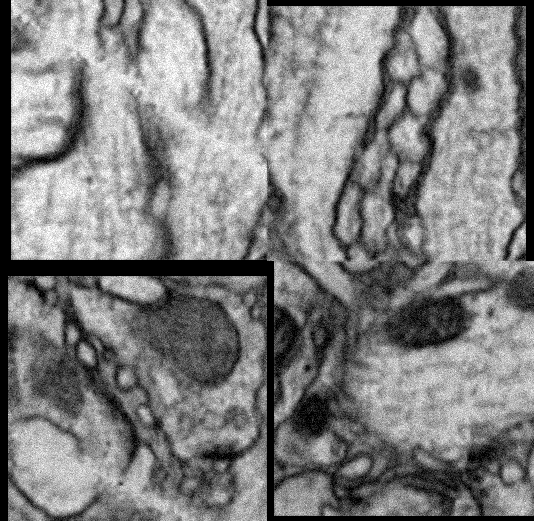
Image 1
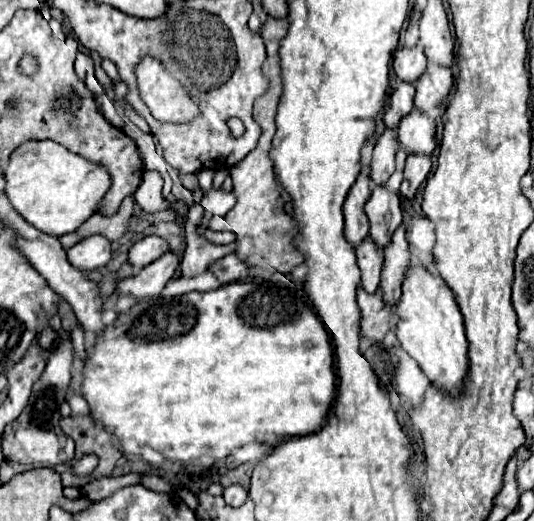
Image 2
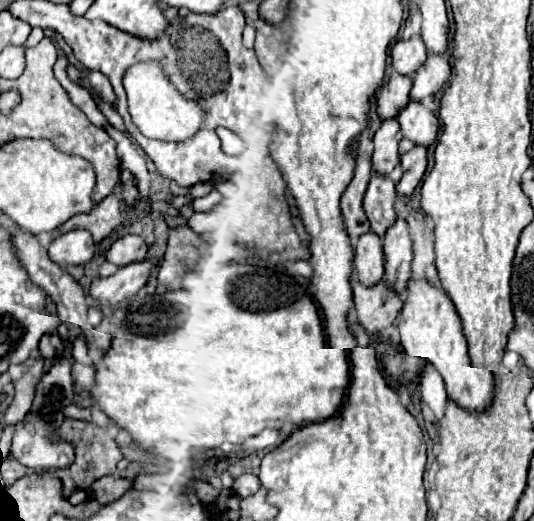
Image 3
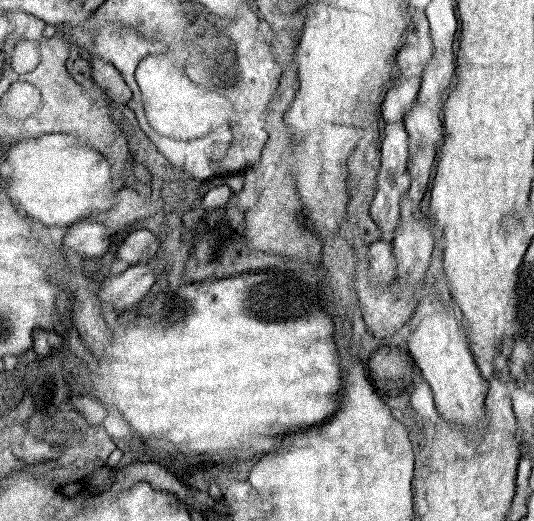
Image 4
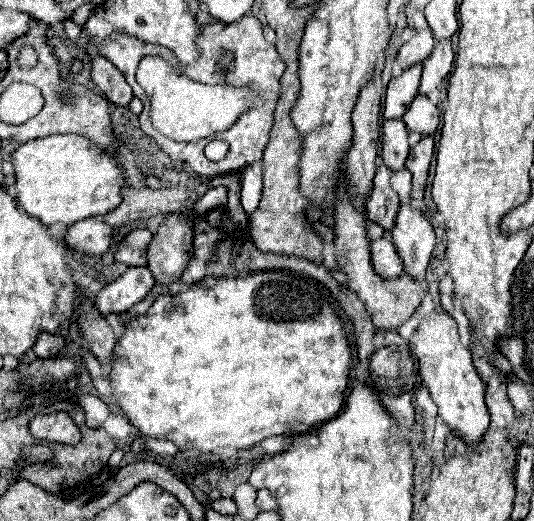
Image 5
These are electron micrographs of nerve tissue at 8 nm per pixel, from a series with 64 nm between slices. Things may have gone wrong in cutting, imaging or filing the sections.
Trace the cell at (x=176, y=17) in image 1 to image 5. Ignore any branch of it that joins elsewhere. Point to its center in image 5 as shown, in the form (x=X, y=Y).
(x=446, y=365)

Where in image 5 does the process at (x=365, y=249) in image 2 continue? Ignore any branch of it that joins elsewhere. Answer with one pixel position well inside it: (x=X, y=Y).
(x=386, y=262)

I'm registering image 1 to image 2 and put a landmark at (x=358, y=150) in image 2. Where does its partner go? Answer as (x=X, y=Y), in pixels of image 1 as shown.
(x=350, y=147)

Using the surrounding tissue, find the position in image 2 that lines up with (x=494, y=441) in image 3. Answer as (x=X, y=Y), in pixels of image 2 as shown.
(x=475, y=439)

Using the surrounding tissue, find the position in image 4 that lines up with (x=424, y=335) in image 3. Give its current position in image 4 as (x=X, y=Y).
(x=432, y=344)

